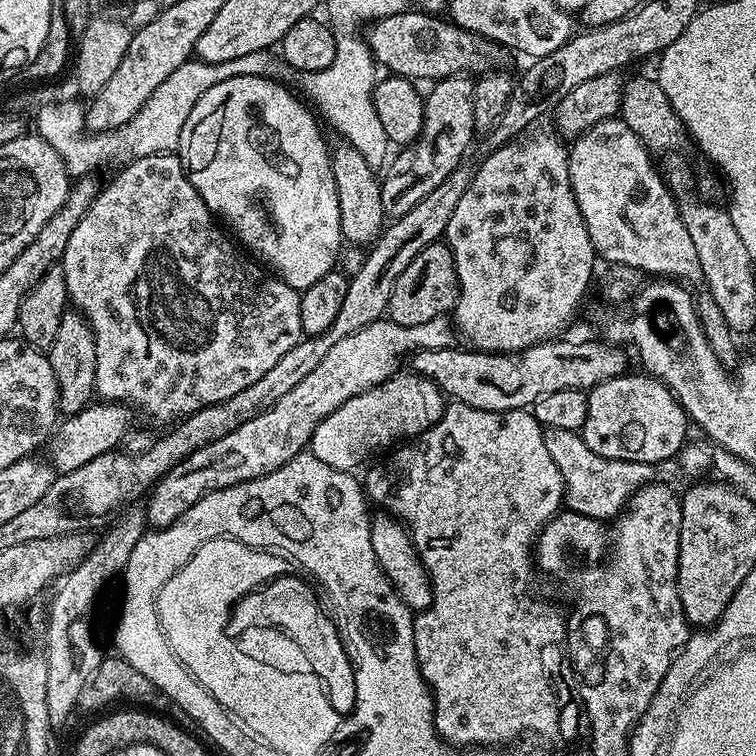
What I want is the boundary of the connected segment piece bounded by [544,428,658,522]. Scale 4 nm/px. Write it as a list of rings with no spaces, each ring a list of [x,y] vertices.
[[[550,428],[545,431],[544,442],[546,450],[550,450],[550,458],[554,458],[554,466],[558,466],[558,474],[562,474],[567,507],[596,520],[608,522],[619,516],[643,484],[657,479],[657,465],[602,458],[602,454],[594,454],[594,450],[586,446],[580,432]]]

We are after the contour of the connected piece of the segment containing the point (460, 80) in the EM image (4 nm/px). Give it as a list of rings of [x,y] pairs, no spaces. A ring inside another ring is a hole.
[[[467,75],[451,76],[435,81],[424,96],[424,117],[422,134],[413,144],[401,147],[400,152],[391,157],[387,165],[389,176],[381,179],[382,206],[385,217],[395,218],[406,214],[413,206],[418,206],[430,190],[442,186],[446,178],[460,164],[465,163],[468,147],[472,144],[472,135],[478,132],[474,118],[472,101],[473,81]],[[392,164],[392,165],[391,165]]]

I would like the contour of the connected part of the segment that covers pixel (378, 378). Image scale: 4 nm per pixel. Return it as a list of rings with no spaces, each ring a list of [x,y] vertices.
[[[435,316],[430,318],[430,322],[422,322],[418,326],[398,326],[387,318],[370,322],[370,326],[362,326],[362,330],[350,334],[350,338],[342,338],[342,342],[337,342],[328,351],[326,358],[322,358],[319,366],[311,374],[306,374],[306,379],[298,382],[298,386],[294,386],[294,390],[290,390],[290,394],[285,394],[278,402],[274,402],[274,406],[270,406],[270,410],[258,414],[258,418],[250,418],[250,422],[242,422],[242,426],[238,426],[238,430],[233,430],[231,434],[226,434],[226,438],[218,438],[218,442],[210,442],[206,446],[194,450],[194,454],[190,454],[181,464],[171,468],[163,479],[152,488],[147,497],[147,523],[152,528],[165,528],[186,510],[190,510],[190,506],[194,506],[194,502],[206,498],[206,494],[241,484],[247,480],[262,478],[274,470],[286,466],[286,462],[290,462],[290,458],[294,458],[311,445],[316,425],[322,422],[322,418],[334,414],[334,410],[338,410],[338,406],[342,406],[342,402],[350,402],[350,398],[397,375],[401,371],[400,359],[403,356],[404,359],[411,357],[412,353],[420,352],[424,348],[426,350],[451,348],[453,344],[454,324],[448,316]]]

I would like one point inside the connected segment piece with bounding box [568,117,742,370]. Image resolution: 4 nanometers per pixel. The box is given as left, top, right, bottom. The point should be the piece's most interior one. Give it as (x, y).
(633, 219)

